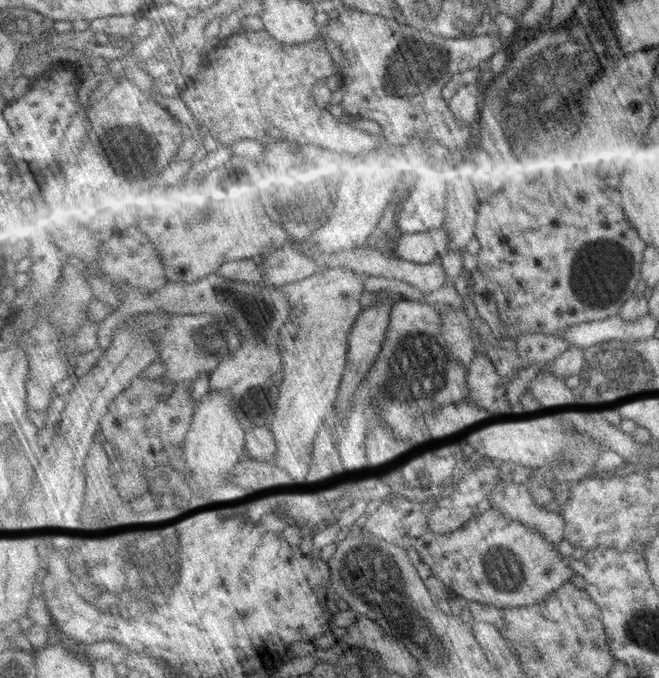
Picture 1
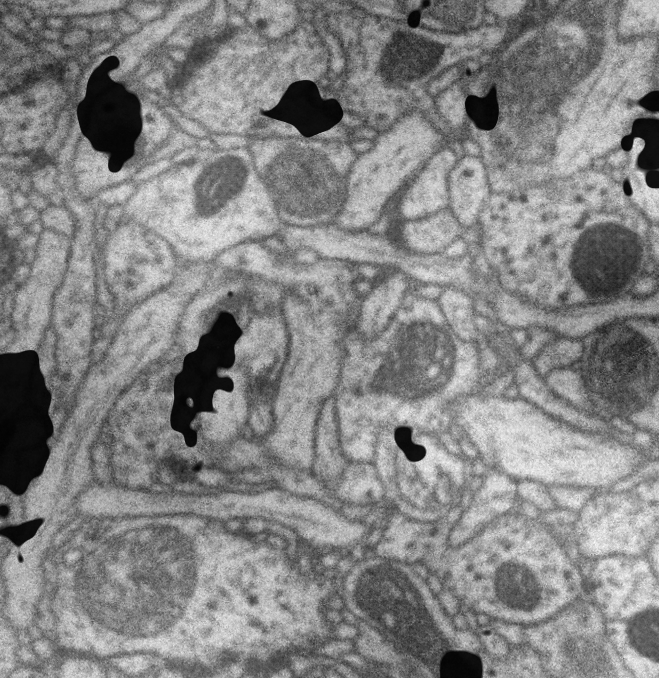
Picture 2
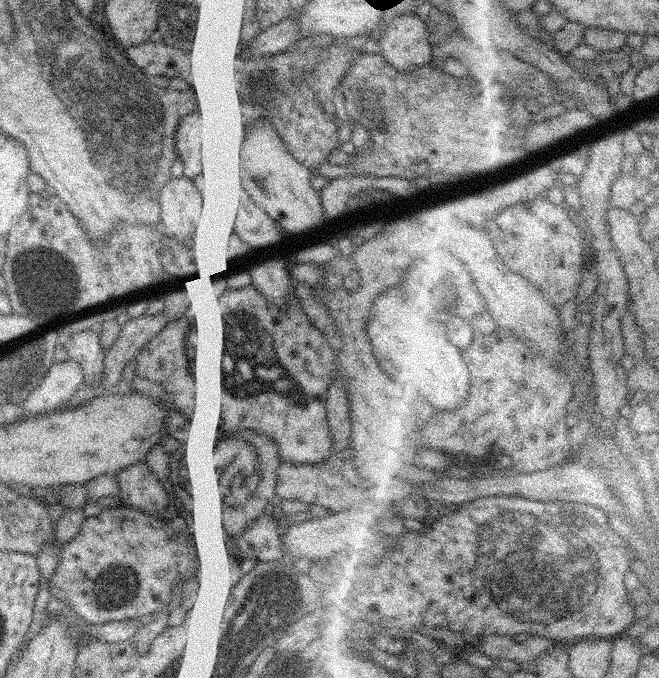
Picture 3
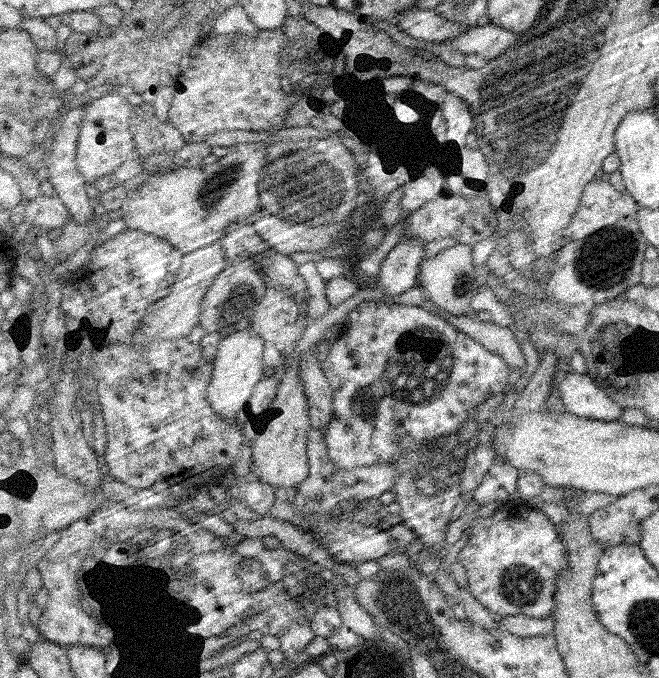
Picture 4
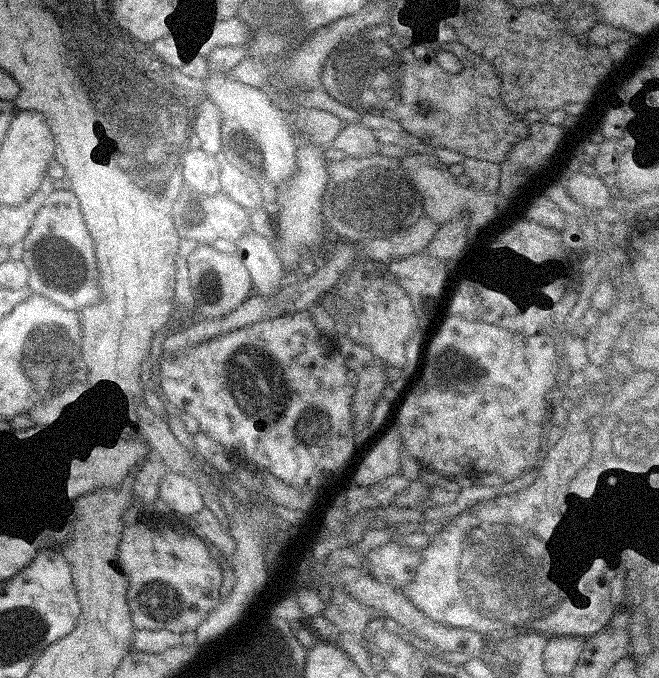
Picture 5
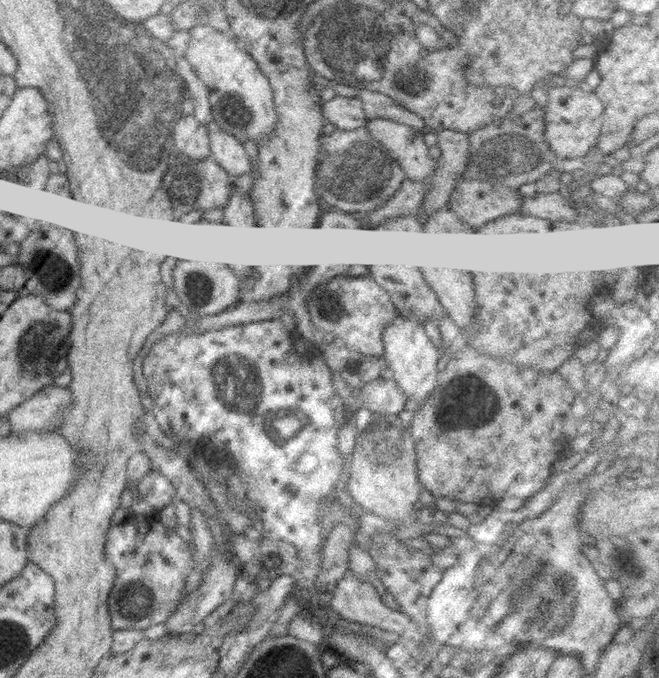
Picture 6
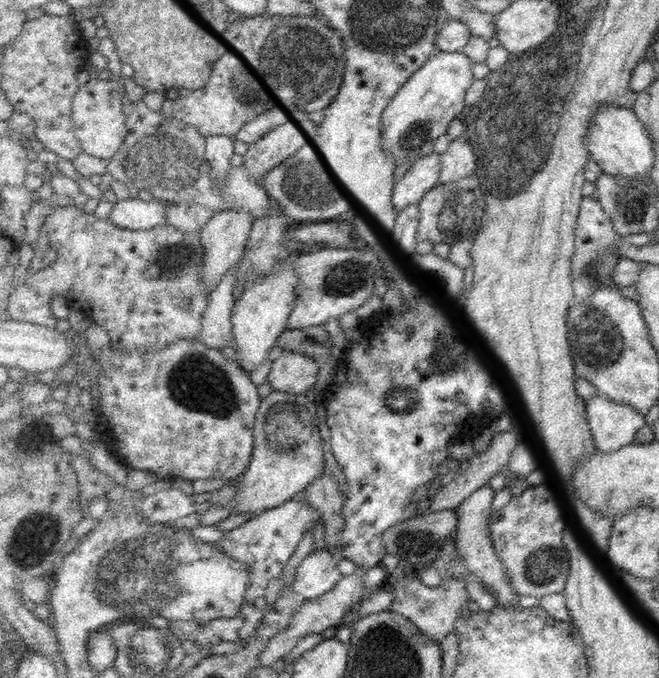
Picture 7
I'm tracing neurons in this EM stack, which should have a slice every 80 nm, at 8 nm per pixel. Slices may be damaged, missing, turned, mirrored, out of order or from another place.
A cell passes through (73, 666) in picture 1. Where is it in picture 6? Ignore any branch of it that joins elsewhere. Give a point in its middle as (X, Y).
(567, 674)

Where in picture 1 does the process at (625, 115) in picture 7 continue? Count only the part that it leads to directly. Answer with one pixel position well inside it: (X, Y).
(654, 194)

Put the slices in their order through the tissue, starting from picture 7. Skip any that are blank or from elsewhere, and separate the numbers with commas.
7, 6, 5, 4, 3, 2, 1

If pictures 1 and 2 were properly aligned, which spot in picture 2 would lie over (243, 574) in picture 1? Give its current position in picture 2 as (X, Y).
(253, 585)

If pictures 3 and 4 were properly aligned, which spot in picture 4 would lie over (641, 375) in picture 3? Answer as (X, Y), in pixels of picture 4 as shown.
(34, 392)

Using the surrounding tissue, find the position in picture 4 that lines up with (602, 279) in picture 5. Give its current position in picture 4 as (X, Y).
(38, 292)

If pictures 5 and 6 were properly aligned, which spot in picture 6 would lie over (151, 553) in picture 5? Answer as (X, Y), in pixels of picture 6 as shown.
(131, 555)

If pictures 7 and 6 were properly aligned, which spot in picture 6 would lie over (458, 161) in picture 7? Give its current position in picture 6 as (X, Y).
(188, 130)

